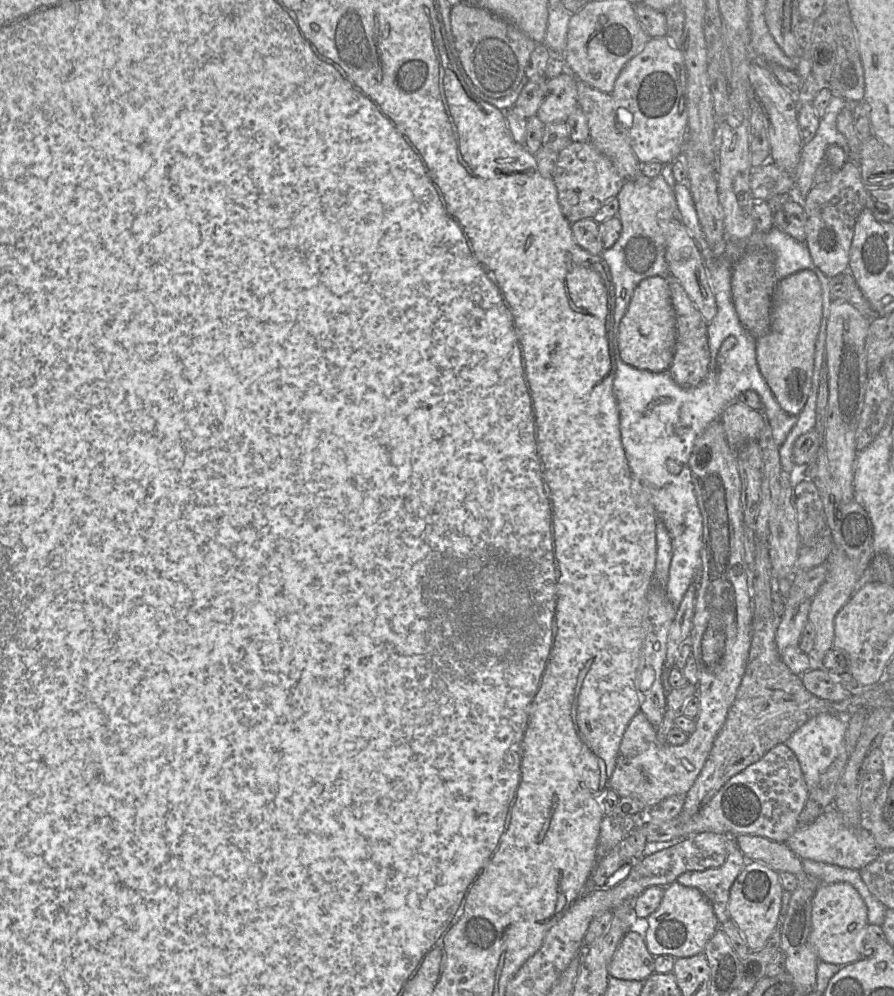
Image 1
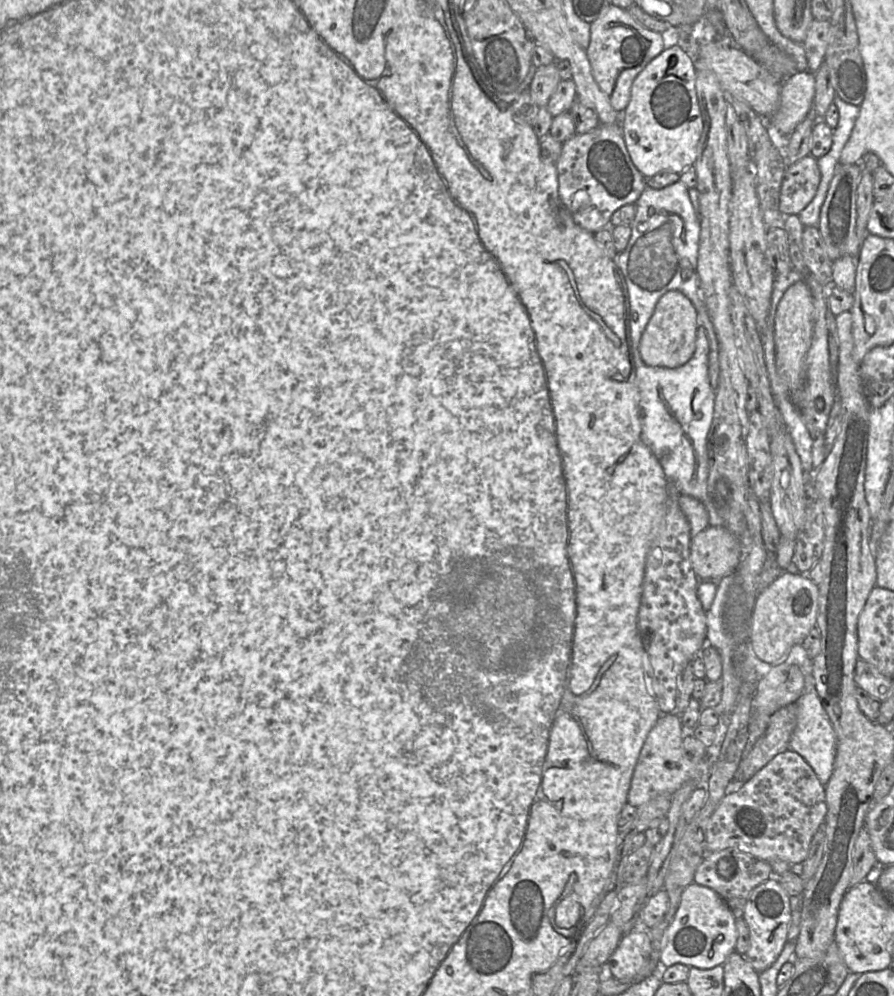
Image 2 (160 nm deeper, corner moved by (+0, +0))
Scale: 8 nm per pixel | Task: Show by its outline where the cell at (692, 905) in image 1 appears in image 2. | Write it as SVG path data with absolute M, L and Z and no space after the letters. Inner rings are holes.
M696 883L688 885L681 894L675 917L664 935L659 964L667 968L674 964L710 969L722 965L736 951L736 918L722 897L713 889Z

